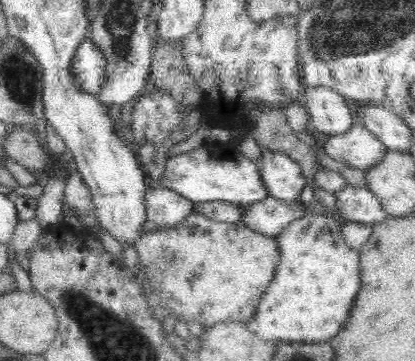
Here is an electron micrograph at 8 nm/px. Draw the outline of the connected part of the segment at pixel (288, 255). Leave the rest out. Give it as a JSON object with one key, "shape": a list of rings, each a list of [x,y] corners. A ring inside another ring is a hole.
{"shape":[[[332,212],[323,215],[309,213],[291,221],[281,233],[273,237],[278,244],[279,265],[271,287],[257,307],[257,313],[245,322],[247,329],[265,341],[313,343],[337,335],[349,323],[351,307],[361,287],[361,251],[345,244],[340,226],[340,219]]]}

